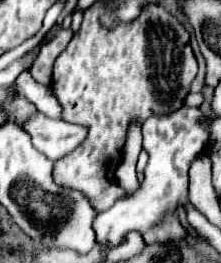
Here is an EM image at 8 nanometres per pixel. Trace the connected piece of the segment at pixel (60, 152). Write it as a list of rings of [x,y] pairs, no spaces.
[[[41,114],[29,116],[29,120],[25,120],[21,126],[33,138],[33,146],[51,160],[59,160],[73,152],[87,136],[85,126],[67,124],[59,118],[47,118]]]

